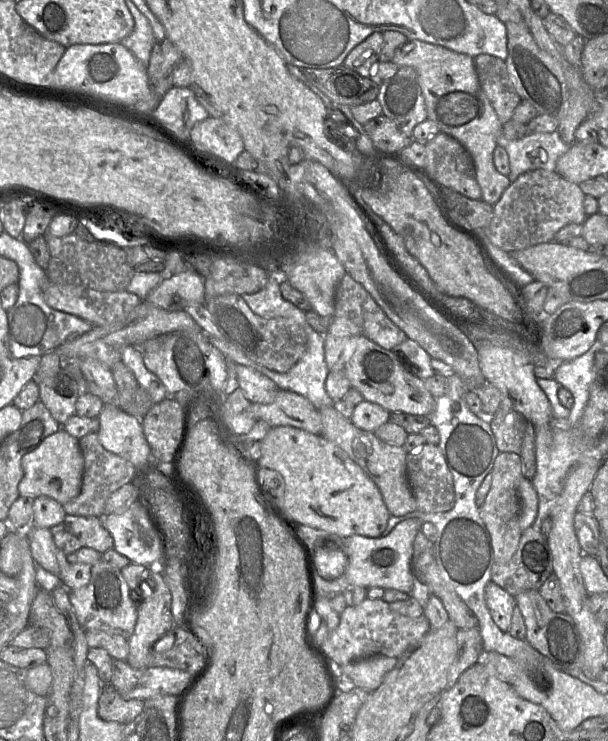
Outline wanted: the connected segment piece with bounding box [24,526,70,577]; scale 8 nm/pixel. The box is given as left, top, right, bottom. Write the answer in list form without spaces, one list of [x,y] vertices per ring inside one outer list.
[[[29,526],[24,531],[34,561],[46,571],[59,577],[70,563],[63,551],[55,545],[51,530]]]

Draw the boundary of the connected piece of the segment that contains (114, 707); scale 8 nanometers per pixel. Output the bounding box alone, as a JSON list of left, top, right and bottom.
[97,685,144,725]

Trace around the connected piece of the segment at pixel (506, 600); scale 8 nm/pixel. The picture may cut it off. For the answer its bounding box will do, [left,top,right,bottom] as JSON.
[485,582,515,632]

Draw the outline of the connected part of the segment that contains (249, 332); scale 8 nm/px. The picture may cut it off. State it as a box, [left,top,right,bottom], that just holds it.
[205,294,308,373]

